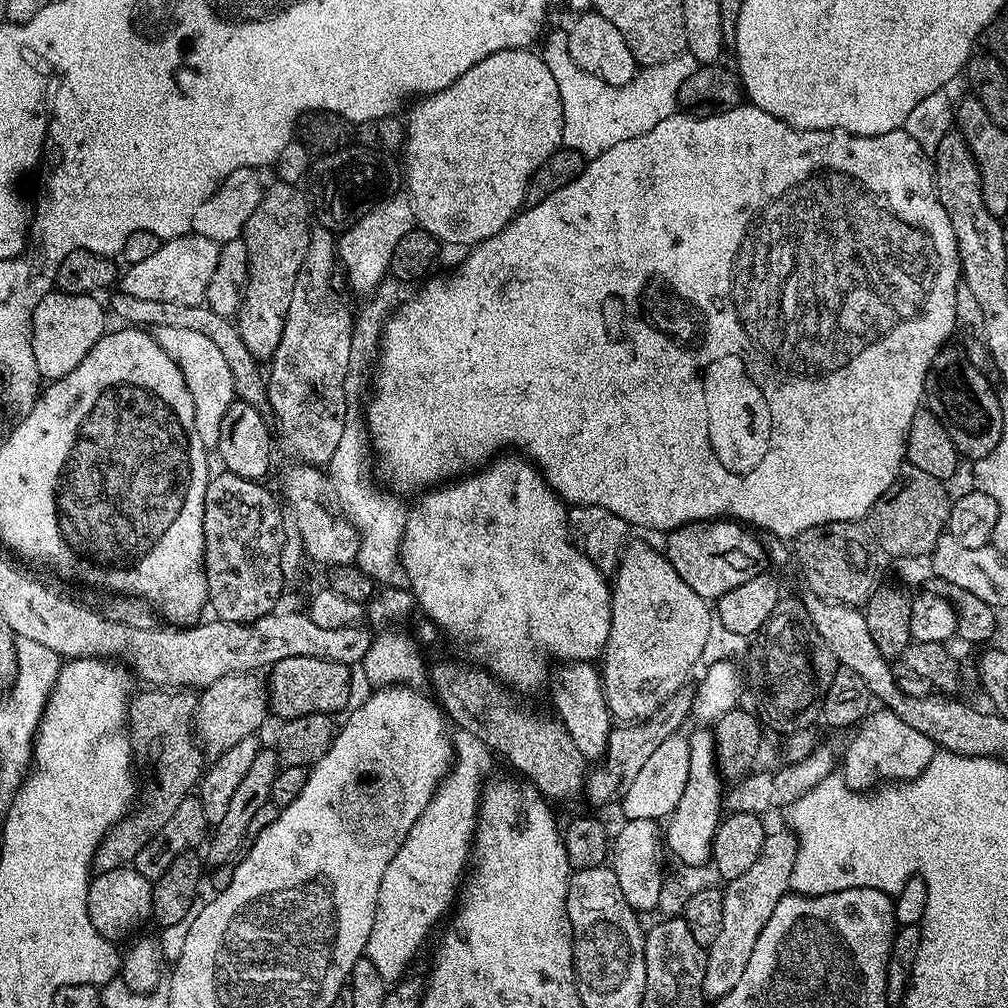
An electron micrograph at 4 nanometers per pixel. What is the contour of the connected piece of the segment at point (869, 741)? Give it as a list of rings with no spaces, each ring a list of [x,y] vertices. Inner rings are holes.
[[[887,710],[879,711],[873,711],[859,725],[855,733],[857,736],[849,744],[848,750],[845,749],[842,754],[842,780],[853,790],[872,790],[881,782],[915,780],[924,773],[926,766],[930,766],[938,751],[934,741],[926,738],[926,734],[914,730],[914,726],[902,722],[898,714]]]

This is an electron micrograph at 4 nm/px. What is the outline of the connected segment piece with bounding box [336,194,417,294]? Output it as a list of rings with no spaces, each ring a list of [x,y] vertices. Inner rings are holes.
[[[401,194],[389,195],[366,214],[354,226],[341,231],[336,245],[336,254],[339,267],[346,277],[346,284],[356,292],[371,294],[375,292],[379,284],[389,275],[391,266],[391,255],[394,254],[395,247],[406,234],[417,227],[416,215],[412,209],[409,197]]]

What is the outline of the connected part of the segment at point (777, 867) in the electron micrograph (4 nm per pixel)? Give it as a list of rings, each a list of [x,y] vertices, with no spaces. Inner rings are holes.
[[[769,831],[765,835],[758,862],[754,862],[746,874],[738,874],[738,878],[727,881],[723,889],[722,926],[718,930],[718,938],[714,938],[714,942],[706,948],[704,994],[709,1001],[719,1000],[738,986],[746,970],[746,962],[750,962],[754,942],[758,942],[758,934],[762,934],[762,926],[770,922],[770,914],[774,914],[774,906],[778,906],[780,899],[789,895],[790,874],[794,874],[796,861],[796,837],[791,831],[783,831]]]

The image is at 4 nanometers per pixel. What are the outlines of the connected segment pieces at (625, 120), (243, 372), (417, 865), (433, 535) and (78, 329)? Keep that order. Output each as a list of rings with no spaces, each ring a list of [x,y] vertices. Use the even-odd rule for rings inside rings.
[[[562,27],[552,31],[544,42],[540,55],[554,76],[562,101],[563,147],[582,153],[587,159],[601,156],[619,142],[640,137],[658,126],[659,122],[677,111],[680,87],[697,68],[696,59],[687,50],[670,62],[643,67],[630,83],[610,86],[596,75],[583,71],[568,56],[567,31]]]
[[[119,290],[113,291],[112,308],[110,304],[110,312],[128,326],[143,326],[145,329],[155,329],[158,324],[166,326],[178,326],[179,328],[189,328],[190,330],[198,330],[198,334],[206,334],[206,338],[210,338],[210,342],[214,342],[214,346],[218,346],[218,350],[222,350],[222,354],[226,354],[226,362],[230,362],[230,370],[234,374],[234,386],[236,387],[236,395],[239,399],[259,405],[266,396],[266,380],[262,375],[261,365],[255,356],[250,354],[250,350],[246,350],[246,342],[242,342],[240,331],[236,329],[235,323],[229,317],[222,314],[214,314],[214,310],[210,310],[207,306],[178,306],[174,302],[146,302],[142,298],[134,298],[134,294],[126,294]]]
[[[461,730],[455,733],[454,763],[448,775],[436,787],[436,792],[430,798],[430,806],[422,810],[418,822],[414,822],[398,854],[390,858],[386,874],[382,874],[382,886],[378,886],[378,906],[374,926],[370,930],[366,958],[374,962],[374,968],[386,982],[395,982],[409,971],[408,963],[415,958],[420,943],[439,922],[440,915],[449,911],[448,903],[451,900],[453,903],[461,887],[466,867],[462,861],[451,860],[448,856],[464,852],[467,848],[469,851],[473,843],[478,793],[489,779],[492,759],[493,751],[480,744],[474,735]]]
[[[500,454],[479,470],[455,482],[433,487],[421,496],[424,497],[413,508],[411,505],[407,509],[408,517],[406,530],[402,534],[400,561],[406,570],[408,588],[413,601],[424,611],[423,615],[431,620],[437,629],[442,630],[443,635],[445,632],[450,639],[461,640],[462,643],[468,644],[469,650],[481,661],[476,660],[488,672],[516,690],[536,688],[547,676],[549,679],[550,668],[548,672],[548,664],[544,661],[548,655],[560,660],[556,662],[592,662],[603,653],[606,638],[610,634],[612,617],[612,590],[609,577],[600,572],[598,566],[594,566],[594,562],[590,562],[590,558],[572,539],[572,533],[568,530],[568,508],[558,493],[544,481],[544,475],[531,460],[519,454]]]
[[[53,290],[44,295],[42,302],[38,302],[32,315],[32,349],[34,350],[34,362],[38,362],[38,370],[45,381],[61,380],[63,376],[70,374],[70,370],[74,370],[74,366],[78,366],[78,362],[82,362],[82,358],[90,354],[94,342],[104,337],[106,308],[105,305],[103,308],[96,300],[98,299],[95,295],[72,296],[70,293]]]

